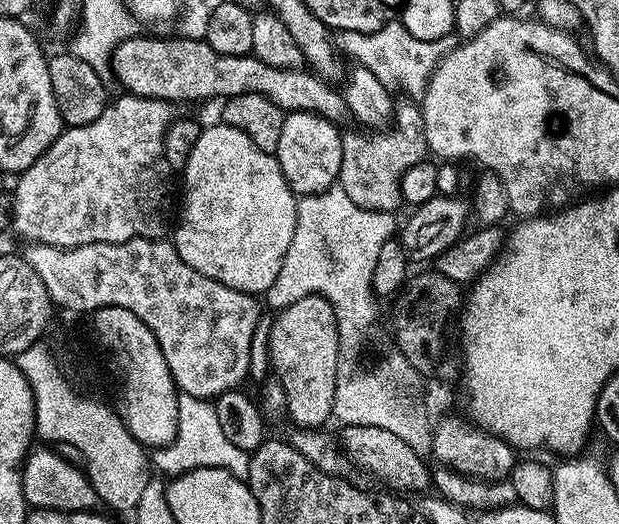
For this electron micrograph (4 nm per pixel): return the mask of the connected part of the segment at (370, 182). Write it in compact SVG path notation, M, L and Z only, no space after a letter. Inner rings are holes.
M411 121L403 129L388 127L382 131L359 131L363 133L343 133L343 158L338 184L345 189L349 198L358 207L375 212L394 214L398 205L404 204L402 176L414 164L425 157L425 142L420 126Z

